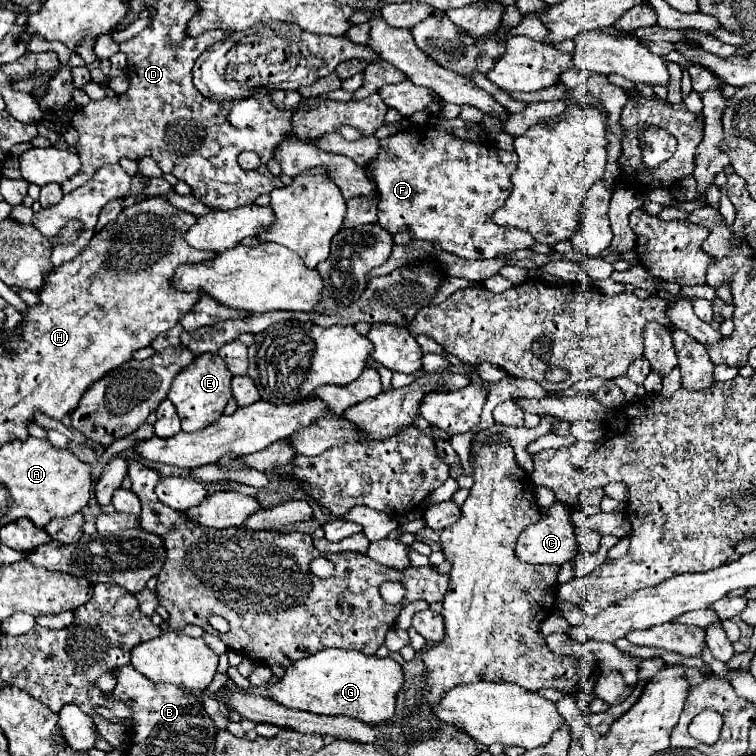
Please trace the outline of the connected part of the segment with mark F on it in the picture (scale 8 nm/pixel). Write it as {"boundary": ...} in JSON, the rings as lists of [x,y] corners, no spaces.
{"boundary":[[[430,124],[388,136],[380,140],[378,156],[368,162],[380,192],[378,222],[392,236],[406,230],[412,238],[436,242],[444,252],[464,260],[528,248],[534,244],[528,232],[492,222],[492,214],[511,193],[510,176],[517,163],[517,154],[496,150],[492,140],[462,142]]]}

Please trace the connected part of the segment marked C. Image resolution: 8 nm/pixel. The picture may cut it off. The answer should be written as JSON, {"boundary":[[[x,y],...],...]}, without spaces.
{"boundary":[[[554,502],[536,524],[530,524],[516,542],[516,554],[528,564],[564,564],[574,558],[574,526],[570,522],[570,508],[562,502]]]}

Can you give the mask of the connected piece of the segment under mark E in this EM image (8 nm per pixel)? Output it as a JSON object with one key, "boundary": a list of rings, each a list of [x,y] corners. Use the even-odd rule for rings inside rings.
{"boundary":[[[200,354],[192,364],[180,370],[180,374],[174,378],[170,390],[168,390],[168,400],[174,404],[180,420],[182,420],[182,430],[184,432],[196,432],[218,420],[224,412],[224,406],[232,398],[230,394],[230,380],[232,374],[228,372],[224,360],[220,360],[218,354]]]}

